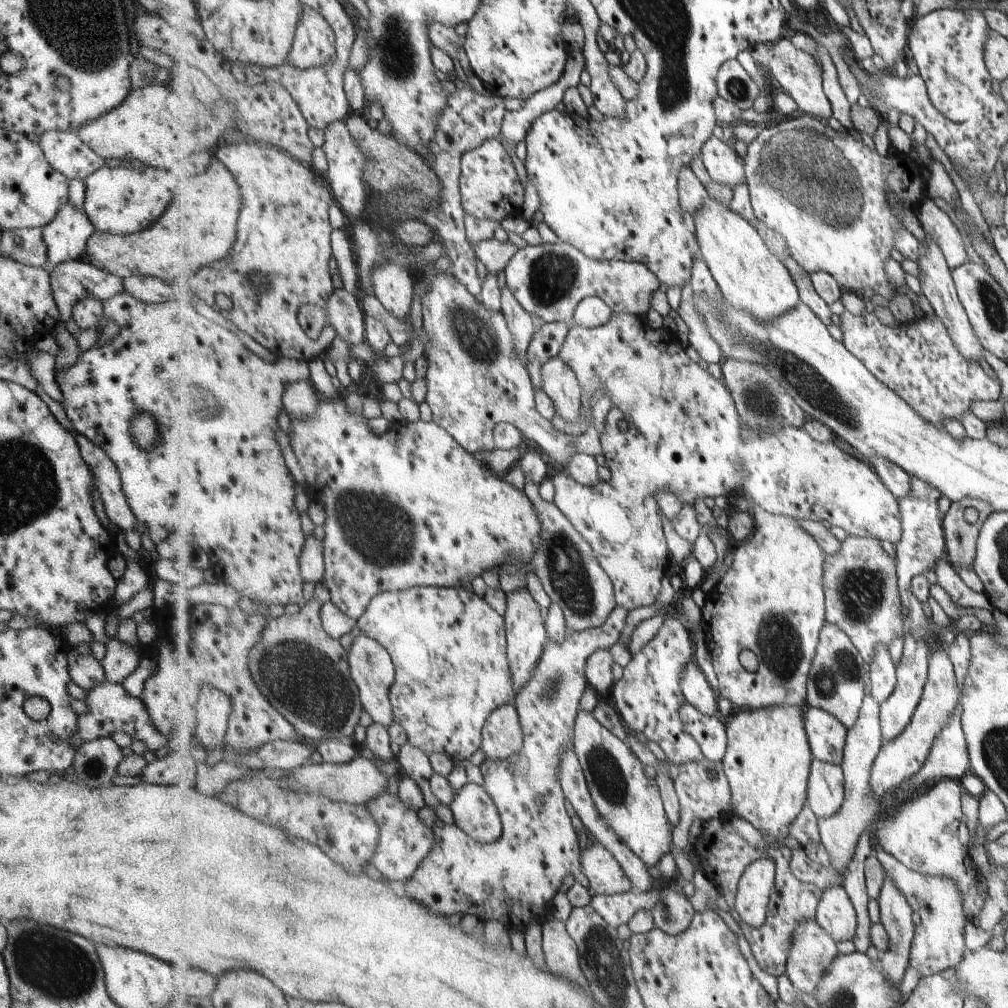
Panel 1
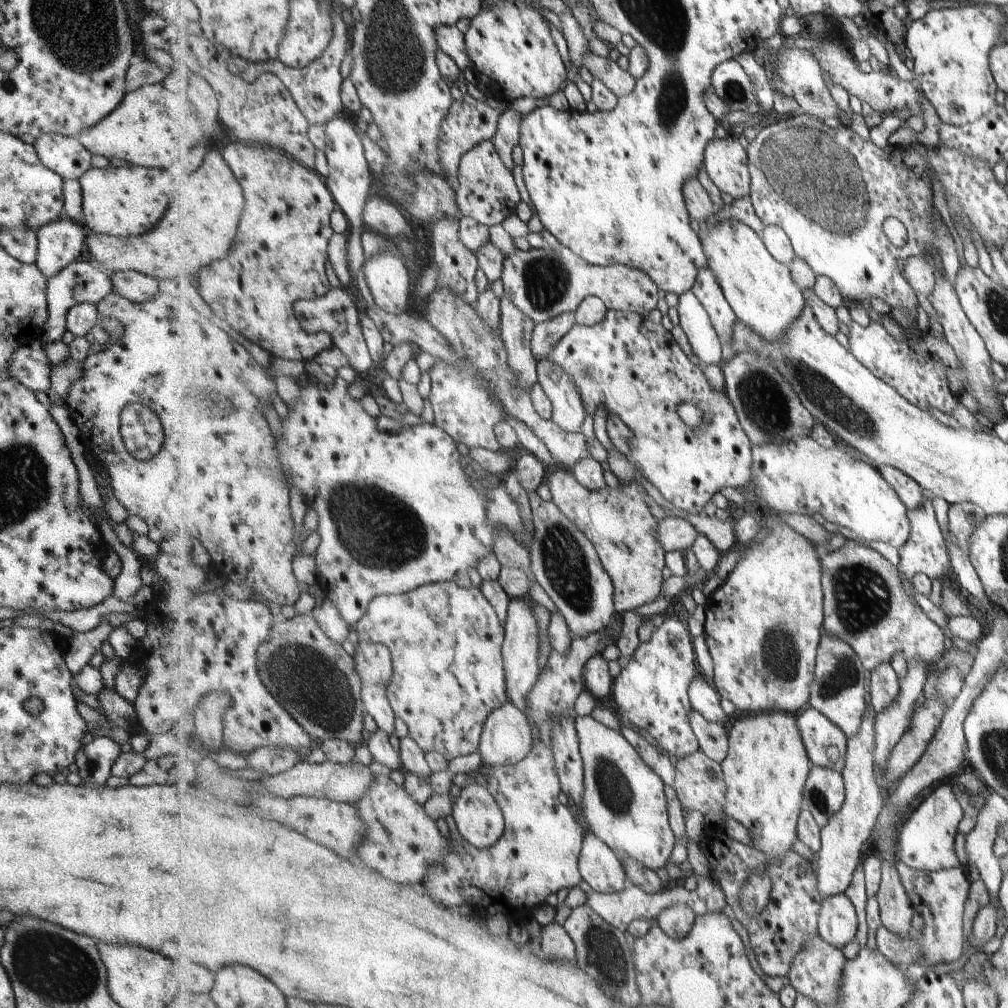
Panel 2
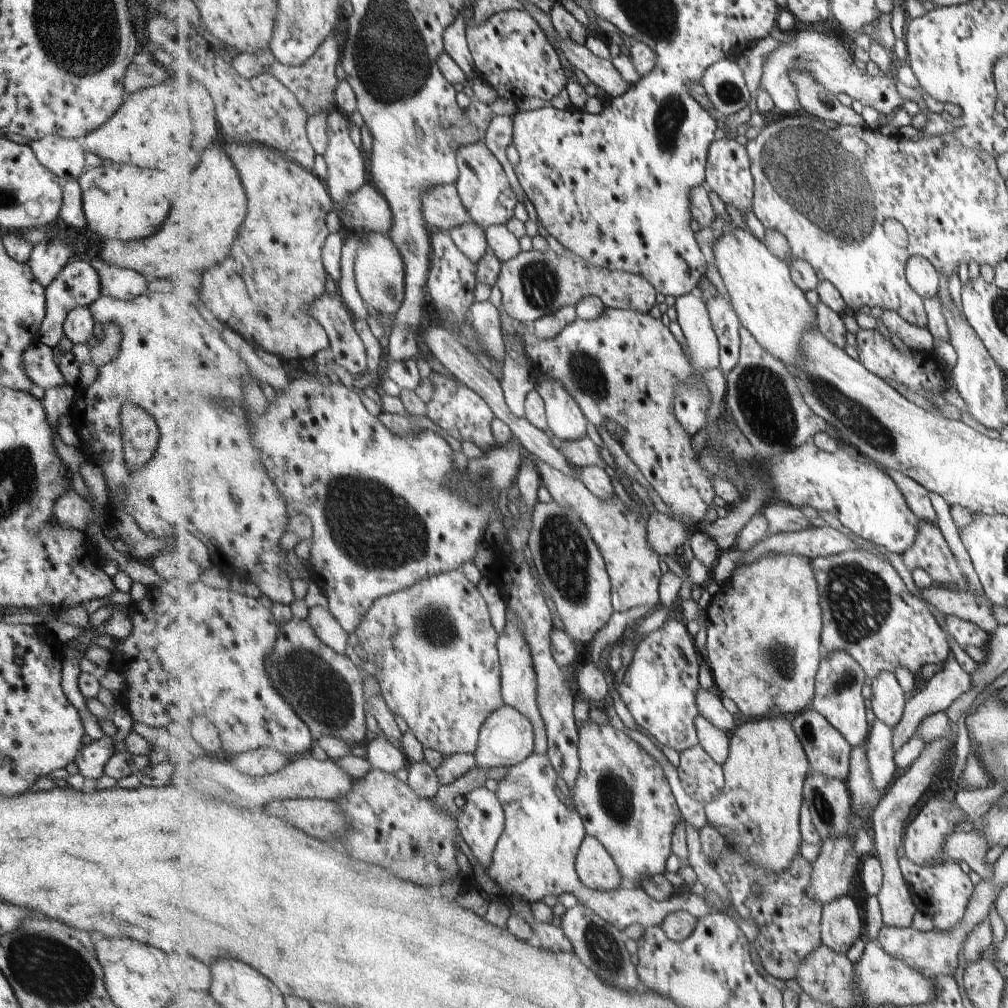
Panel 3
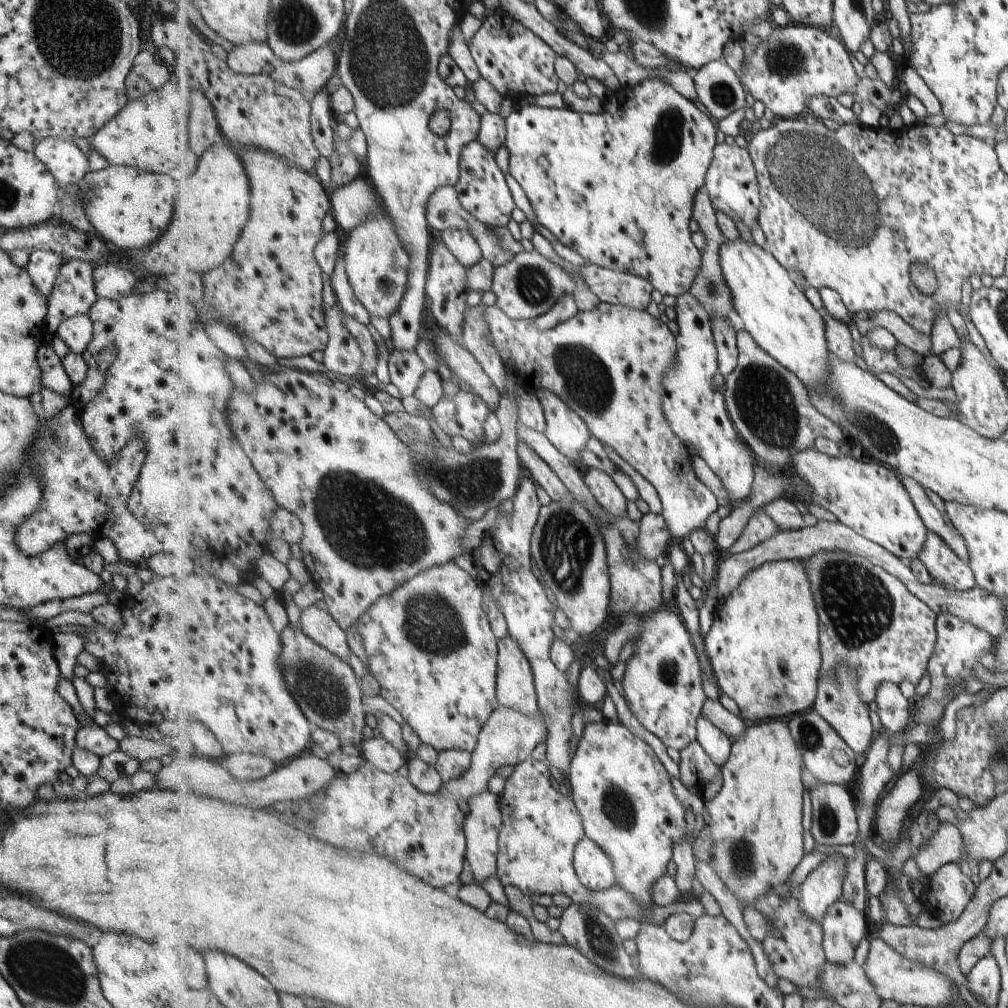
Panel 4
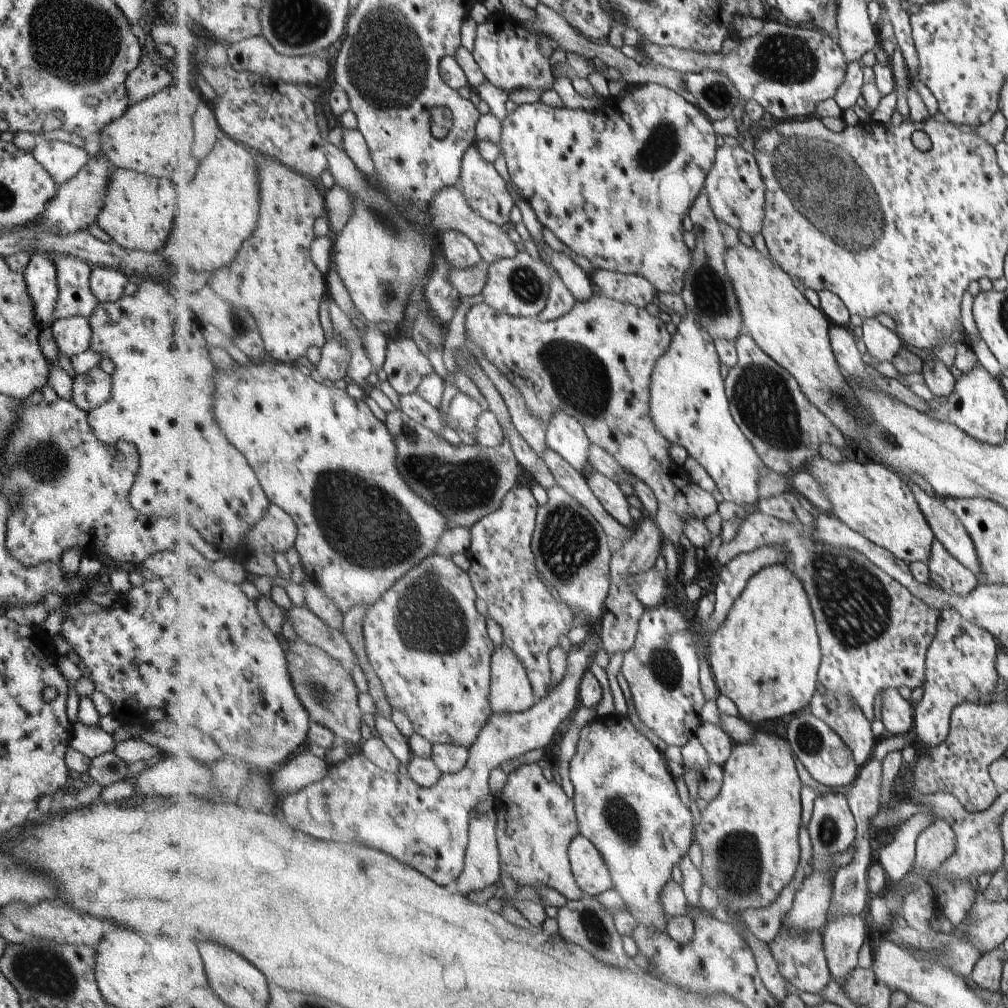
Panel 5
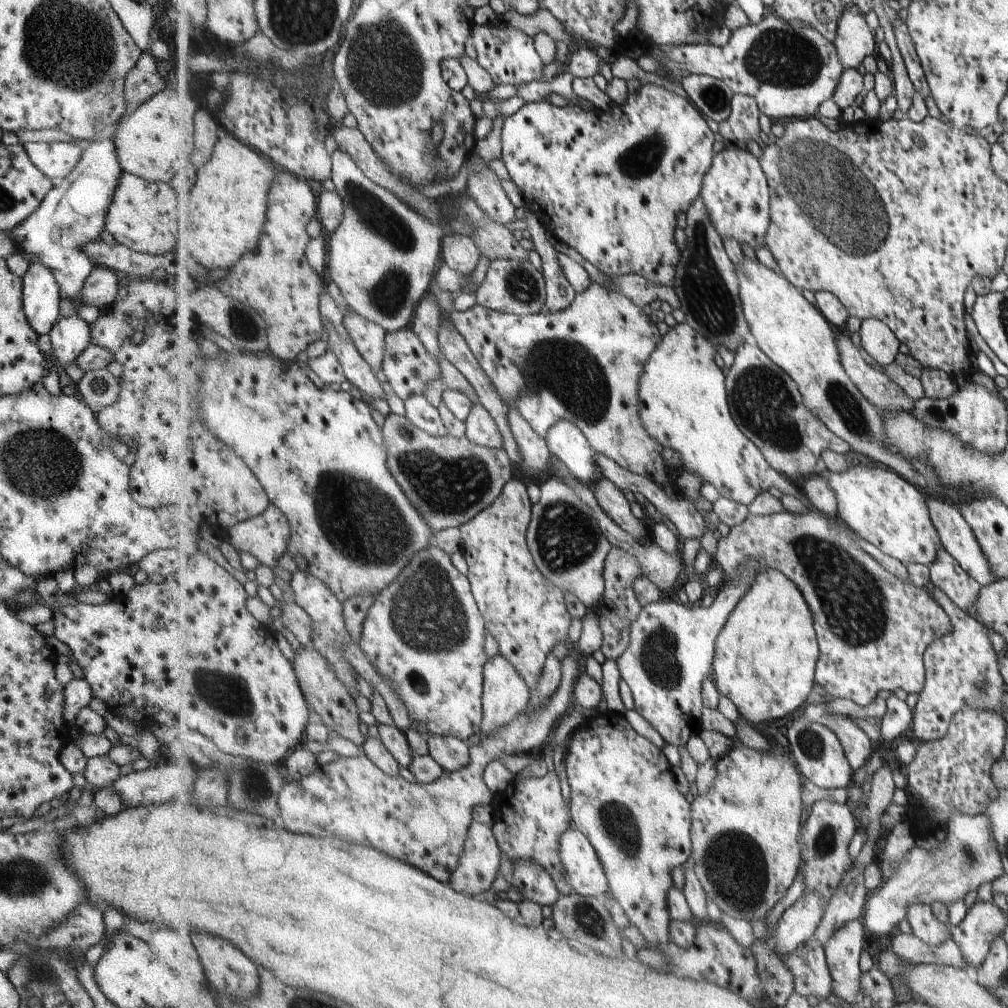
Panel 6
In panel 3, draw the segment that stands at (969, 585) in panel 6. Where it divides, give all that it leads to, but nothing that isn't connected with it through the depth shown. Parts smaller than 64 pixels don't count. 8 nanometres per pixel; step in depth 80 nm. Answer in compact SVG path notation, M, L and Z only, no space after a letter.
M921 521L920 529L917 533L916 541L903 554L903 562L912 573L917 569L926 570L935 582L941 585L957 584L961 590L968 590L968 582L961 572L959 563L950 549L948 539L945 538L944 531L935 521Z

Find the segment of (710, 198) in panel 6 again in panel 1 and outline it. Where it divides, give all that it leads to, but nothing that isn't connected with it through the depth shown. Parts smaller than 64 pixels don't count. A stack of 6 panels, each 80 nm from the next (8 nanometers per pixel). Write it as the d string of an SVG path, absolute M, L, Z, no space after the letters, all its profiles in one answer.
M712 136L703 145L701 156L713 180L729 185L731 190L735 190L738 184L746 182L744 159L737 156L732 141L723 142L723 140L719 140L719 138Z

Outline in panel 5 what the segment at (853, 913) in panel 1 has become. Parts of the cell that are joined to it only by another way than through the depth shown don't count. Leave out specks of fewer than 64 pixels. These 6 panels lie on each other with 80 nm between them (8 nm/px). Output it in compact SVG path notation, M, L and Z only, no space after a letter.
M837 915L831 917L823 928L824 947L833 979L842 988L849 975L860 966L860 950L867 940L869 922L862 915Z

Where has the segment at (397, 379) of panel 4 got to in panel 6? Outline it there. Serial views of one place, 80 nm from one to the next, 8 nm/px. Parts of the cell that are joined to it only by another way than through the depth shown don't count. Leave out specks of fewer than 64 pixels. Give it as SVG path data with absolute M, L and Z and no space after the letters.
M410 326L387 333L382 371L401 400L409 398L413 393L424 394L428 384L441 376L441 366L436 356L427 350L420 336Z

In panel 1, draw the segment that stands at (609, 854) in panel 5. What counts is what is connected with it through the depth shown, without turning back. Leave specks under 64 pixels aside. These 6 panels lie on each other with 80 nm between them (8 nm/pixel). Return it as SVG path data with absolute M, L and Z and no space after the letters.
M580 711L576 718L574 749L583 765L593 800L611 829L649 867L656 866L661 856L669 853L671 830L663 800L653 778L647 777L646 767L631 754L629 746L607 730L593 713Z

